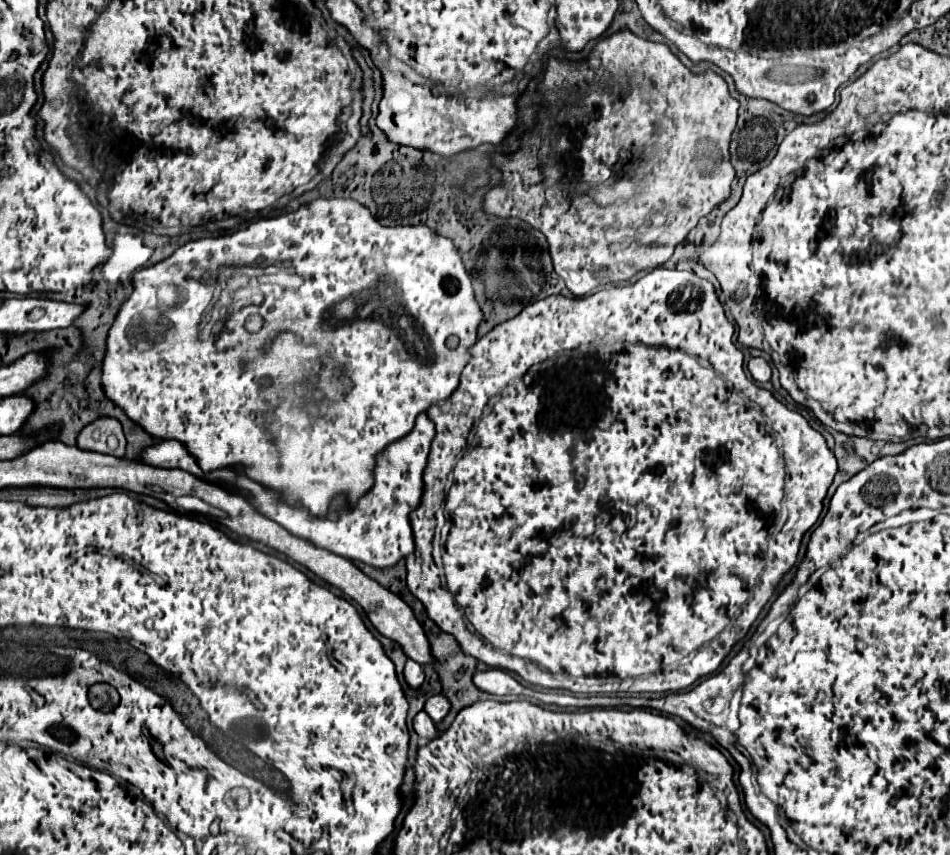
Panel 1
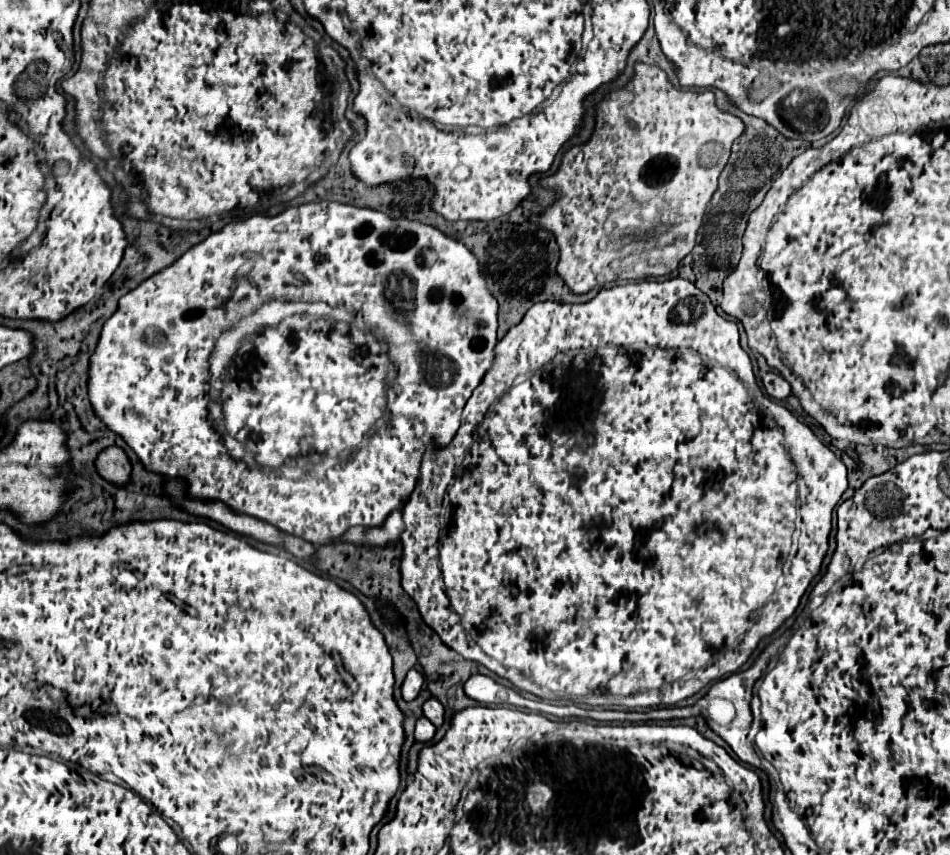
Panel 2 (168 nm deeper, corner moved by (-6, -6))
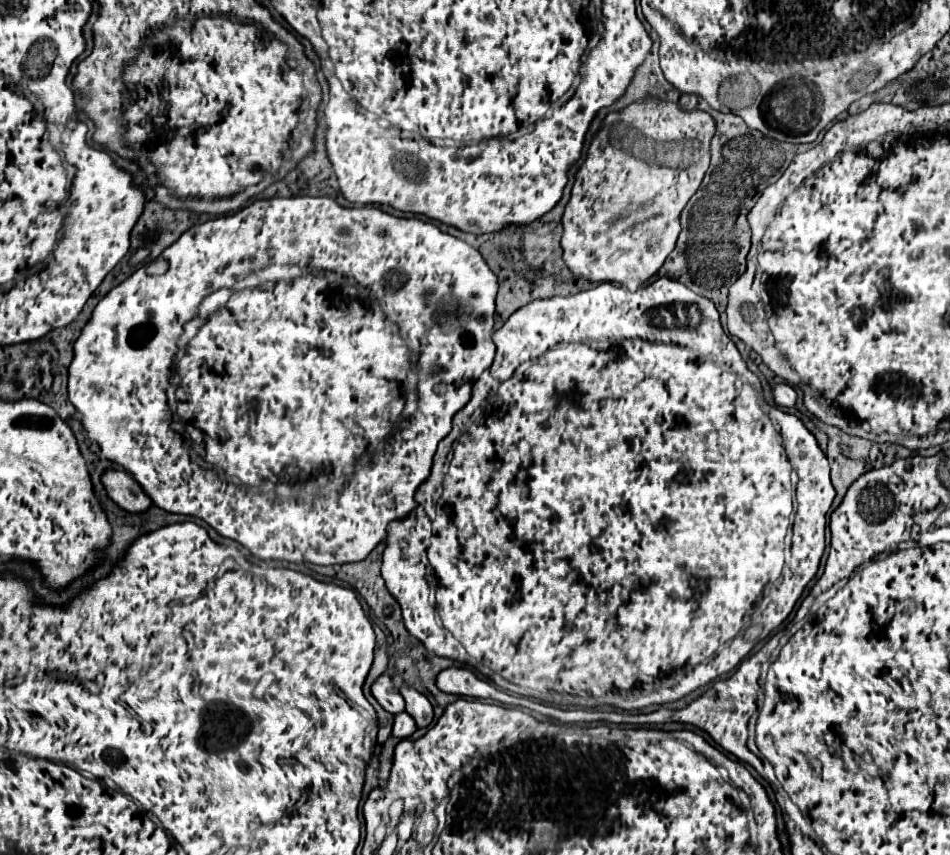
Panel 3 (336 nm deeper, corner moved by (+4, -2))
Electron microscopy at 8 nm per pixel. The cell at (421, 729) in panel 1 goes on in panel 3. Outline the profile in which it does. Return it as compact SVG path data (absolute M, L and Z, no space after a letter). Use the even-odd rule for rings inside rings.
M401 712L395 716L395 724L393 724L393 736L395 738L409 738L415 730L417 730L415 720L407 712Z

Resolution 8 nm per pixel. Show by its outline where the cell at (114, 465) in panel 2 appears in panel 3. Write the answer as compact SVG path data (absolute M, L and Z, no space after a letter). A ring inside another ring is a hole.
M109 468L103 472L101 482L107 494L127 512L143 512L151 504L151 498L147 498L143 488L127 472Z

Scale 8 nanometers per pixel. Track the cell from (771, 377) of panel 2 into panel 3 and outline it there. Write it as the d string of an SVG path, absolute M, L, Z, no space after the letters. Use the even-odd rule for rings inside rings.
M773 384L771 392L773 392L773 400L775 400L777 406L785 406L785 408L795 406L797 394L789 384Z

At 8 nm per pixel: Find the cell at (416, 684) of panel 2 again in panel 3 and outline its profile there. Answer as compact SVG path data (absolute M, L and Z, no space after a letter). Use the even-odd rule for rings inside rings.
M389 674L379 676L377 682L373 684L371 692L373 692L373 696L379 700L379 704L381 704L387 712L399 714L399 712L405 710L405 706L403 706L403 696L399 694L399 688L395 686L395 682L391 680Z

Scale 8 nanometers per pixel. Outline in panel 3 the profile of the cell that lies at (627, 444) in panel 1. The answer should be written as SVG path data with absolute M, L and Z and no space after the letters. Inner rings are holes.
M657 278L635 292L613 282L601 282L575 296L529 302L511 314L493 334L493 342L497 346L495 362L475 382L471 400L454 415L467 417L453 426L461 430L459 438L457 434L449 434L439 442L433 470L417 488L417 508L413 514L399 522L391 522L387 528L381 574L387 590L403 610L407 630L421 640L429 652L475 666L503 690L507 684L509 688L515 684L515 690L507 688L507 691L562 707L594 708L605 704L621 710L637 710L651 704L667 704L731 672L755 644L765 640L771 630L789 616L803 588L817 574L825 550L825 514L835 498L835 488L829 478L829 462L815 436L795 414L787 414L779 406L765 402L759 378L745 366L735 342L721 328L719 312L713 302L697 296L677 280ZM455 438L457 444L453 446ZM451 446L453 458L447 468ZM783 446L787 446L787 454ZM442 481L443 486L440 486ZM438 487L439 494L436 493ZM793 490L797 496L797 510L793 520L791 562L789 568L785 568L783 538L791 524ZM393 554L399 554L399 560ZM429 570L435 570L437 578L435 606L429 602L429 578L433 576ZM617 696L623 696L625 702L599 702Z

